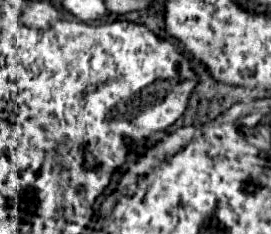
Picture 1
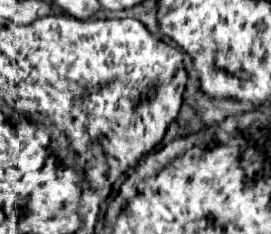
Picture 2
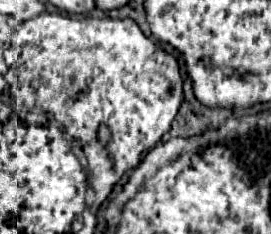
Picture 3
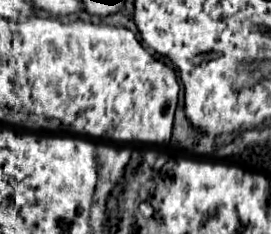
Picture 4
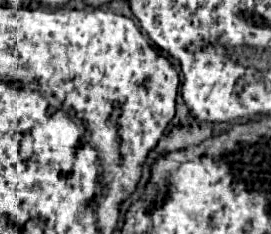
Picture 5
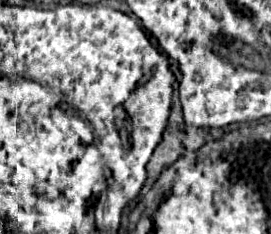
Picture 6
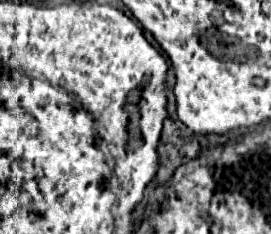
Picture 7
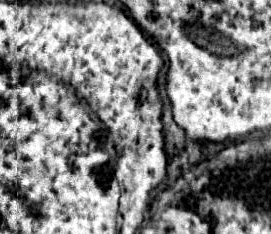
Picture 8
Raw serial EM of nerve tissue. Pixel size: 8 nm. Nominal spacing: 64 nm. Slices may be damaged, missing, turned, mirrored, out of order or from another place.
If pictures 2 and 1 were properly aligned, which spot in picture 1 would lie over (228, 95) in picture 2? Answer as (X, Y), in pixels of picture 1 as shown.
(227, 92)

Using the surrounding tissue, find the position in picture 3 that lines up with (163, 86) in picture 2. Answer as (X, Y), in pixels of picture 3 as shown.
(165, 90)

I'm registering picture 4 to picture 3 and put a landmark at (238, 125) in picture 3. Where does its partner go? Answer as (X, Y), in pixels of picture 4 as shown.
(235, 141)

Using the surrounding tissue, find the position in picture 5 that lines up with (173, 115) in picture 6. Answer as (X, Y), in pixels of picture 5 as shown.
(173, 114)

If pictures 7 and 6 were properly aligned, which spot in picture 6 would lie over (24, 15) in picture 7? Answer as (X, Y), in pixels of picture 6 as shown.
(25, 16)

